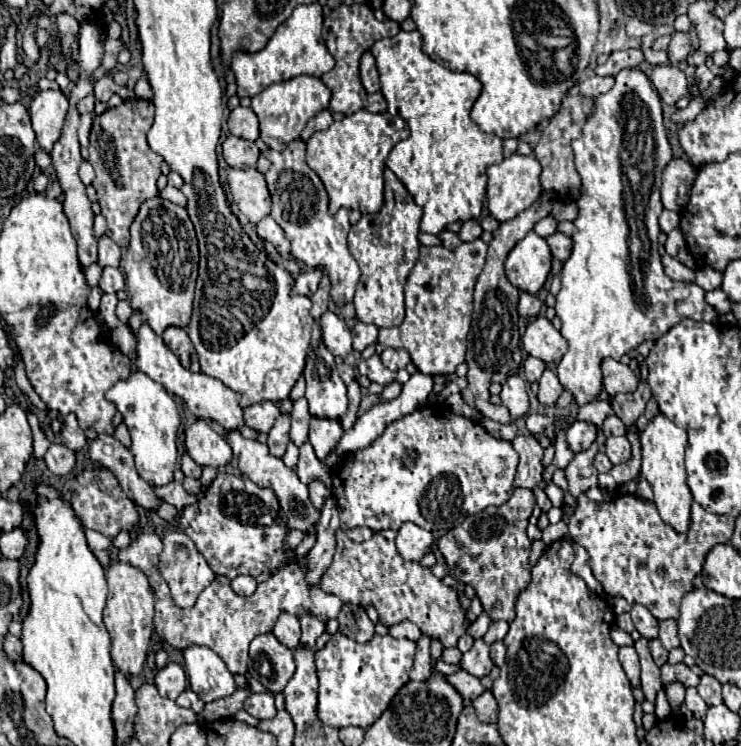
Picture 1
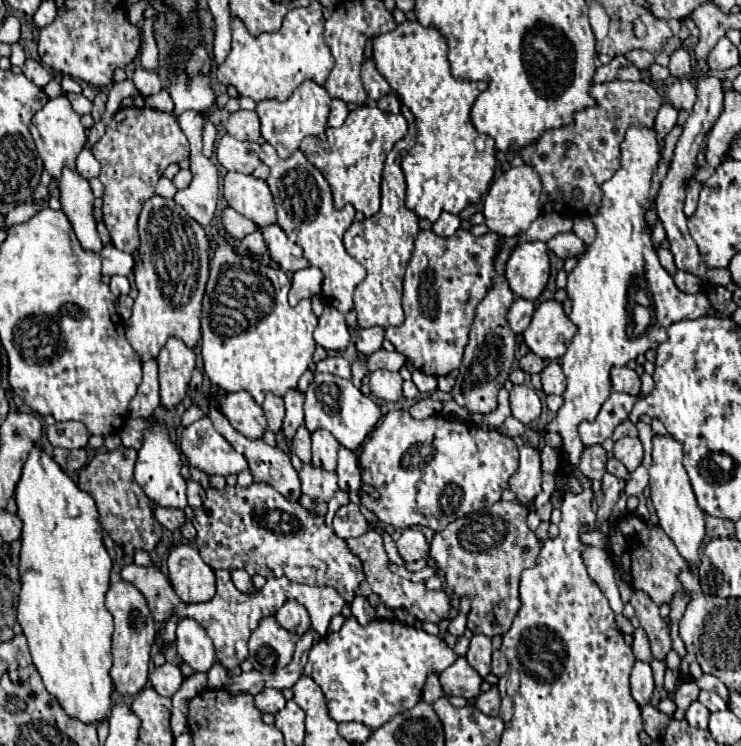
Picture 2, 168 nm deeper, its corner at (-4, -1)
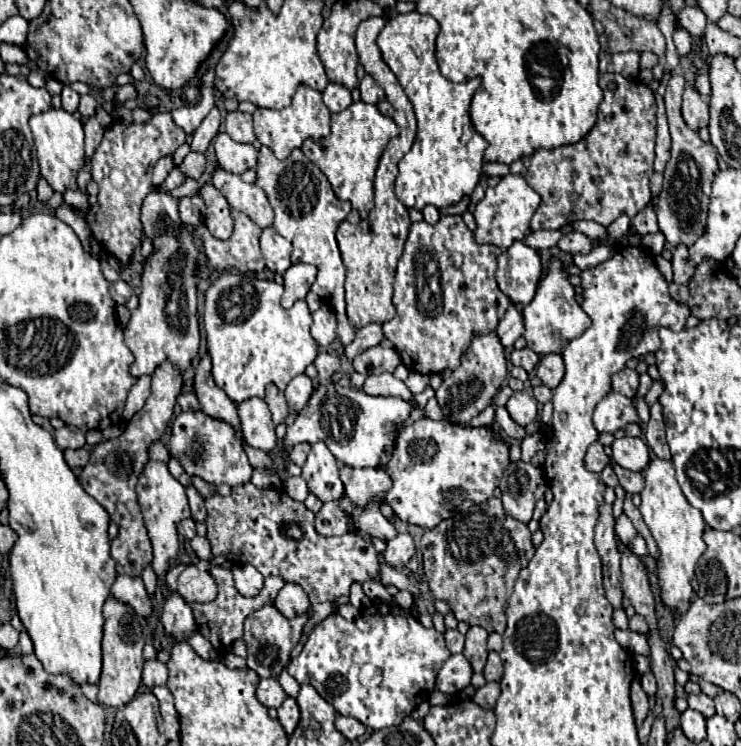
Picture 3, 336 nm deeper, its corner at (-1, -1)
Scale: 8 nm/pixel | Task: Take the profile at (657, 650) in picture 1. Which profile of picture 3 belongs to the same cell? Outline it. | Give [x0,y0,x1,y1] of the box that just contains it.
[640,673,656,699]

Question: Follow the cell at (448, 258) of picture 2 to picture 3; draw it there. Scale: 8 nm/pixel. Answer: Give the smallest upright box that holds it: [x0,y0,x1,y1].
[382,215,508,375]

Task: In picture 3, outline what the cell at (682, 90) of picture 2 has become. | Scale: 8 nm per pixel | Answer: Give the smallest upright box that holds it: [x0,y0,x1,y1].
[682,87,708,131]

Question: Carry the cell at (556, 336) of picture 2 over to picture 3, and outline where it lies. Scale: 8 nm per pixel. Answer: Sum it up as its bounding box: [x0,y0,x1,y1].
[522,257,590,357]

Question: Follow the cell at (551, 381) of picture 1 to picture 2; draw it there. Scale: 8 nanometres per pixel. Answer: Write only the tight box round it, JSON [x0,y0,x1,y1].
[541,361,565,395]

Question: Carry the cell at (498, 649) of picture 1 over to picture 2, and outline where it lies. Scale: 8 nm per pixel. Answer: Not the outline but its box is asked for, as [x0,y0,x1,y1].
[492,650,509,677]

